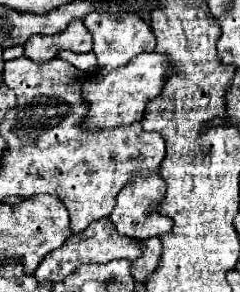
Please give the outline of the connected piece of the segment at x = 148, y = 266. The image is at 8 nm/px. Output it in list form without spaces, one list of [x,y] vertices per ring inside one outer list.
[[[147,238],[145,240],[145,252],[141,256],[141,260],[133,262],[133,272],[141,272],[141,274],[151,274],[157,270],[159,264],[159,246],[157,246],[159,238]]]

